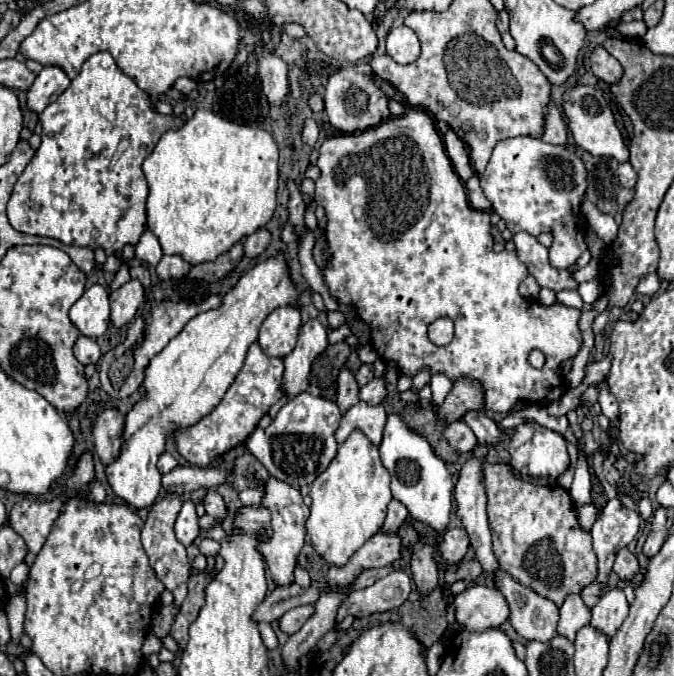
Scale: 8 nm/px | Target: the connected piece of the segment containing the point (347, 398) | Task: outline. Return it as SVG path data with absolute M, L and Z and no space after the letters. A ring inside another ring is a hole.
M343 368L339 378L337 378L337 406L341 410L341 414L345 414L351 406L355 406L355 402L359 402L359 386L355 382L355 376Z

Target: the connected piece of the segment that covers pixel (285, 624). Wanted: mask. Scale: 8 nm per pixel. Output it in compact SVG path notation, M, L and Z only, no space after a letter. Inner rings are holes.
M307 604L307 606L297 606L297 608L291 608L289 612L285 612L283 616L281 616L281 630L283 632L287 632L287 634L295 634L309 618L311 618L311 614L315 612L315 608L313 608L313 604Z

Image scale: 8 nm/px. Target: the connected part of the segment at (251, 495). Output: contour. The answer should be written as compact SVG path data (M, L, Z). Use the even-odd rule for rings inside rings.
M245 489L239 493L239 499L243 505L258 504L263 497L263 489Z

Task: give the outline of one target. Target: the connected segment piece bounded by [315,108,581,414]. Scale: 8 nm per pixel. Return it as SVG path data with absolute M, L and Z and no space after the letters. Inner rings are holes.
M409 108L403 116L393 118L393 120L385 120L375 128L369 128L365 132L355 132L355 134L341 134L341 136L331 136L325 138L321 148L319 148L319 162L317 166L321 166L321 176L315 182L315 202L319 206L325 208L325 216L327 216L327 226L325 226L325 238L331 250L331 258L327 262L327 266L321 270L321 276L331 292L331 296L347 306L355 306L357 314L361 316L361 320L365 324L369 324L371 328L371 344L375 348L375 352L379 354L381 360L387 362L395 362L401 376L415 376L421 370L429 370L431 374L445 374L451 382L459 380L459 378L471 378L473 382L479 382L485 390L485 398L483 398L483 406L485 410L491 412L499 412L499 414L507 414L513 410L515 404L527 400L539 406L547 406L555 400L559 400L565 392L567 386L563 382L563 376L559 372L561 362L575 358L575 354L581 348L581 332L577 326L577 320L581 316L581 310L577 308L569 308L563 304L553 304L553 306L543 306L536 300L525 300L519 294L519 284L523 282L523 278L529 274L527 266L523 266L523 262L517 258L515 252L495 252L493 250L493 236L491 236L491 222L489 222L489 212L481 212L471 208L467 194L465 194L465 186L461 182L461 178L455 174L451 160L445 152L441 134L435 128L435 120L431 118L431 114L427 114L427 110L417 110L417 108ZM437 318L451 318L455 324L455 338L447 344L447 346L435 346L433 342L429 342L427 338L427 328L433 320ZM531 350L541 350L547 358L543 370L535 370L529 364L529 352Z

